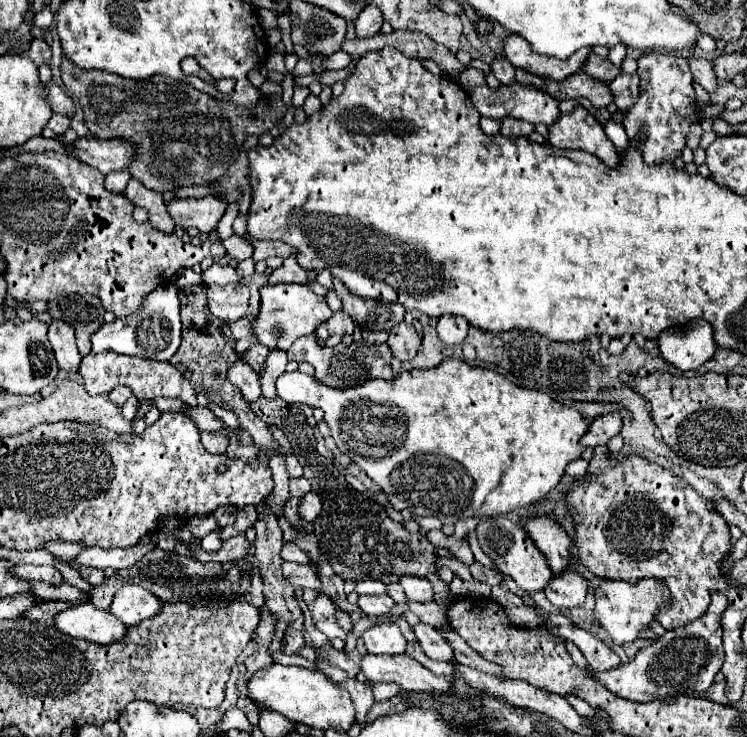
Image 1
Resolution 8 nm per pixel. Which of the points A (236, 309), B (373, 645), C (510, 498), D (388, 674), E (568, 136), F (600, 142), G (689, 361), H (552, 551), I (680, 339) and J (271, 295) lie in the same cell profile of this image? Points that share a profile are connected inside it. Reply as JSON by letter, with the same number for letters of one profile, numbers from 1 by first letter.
{"A":1,"B":2,"C":3,"D":4,"E":5,"F":5,"G":6,"H":7,"I":6,"J":8}

